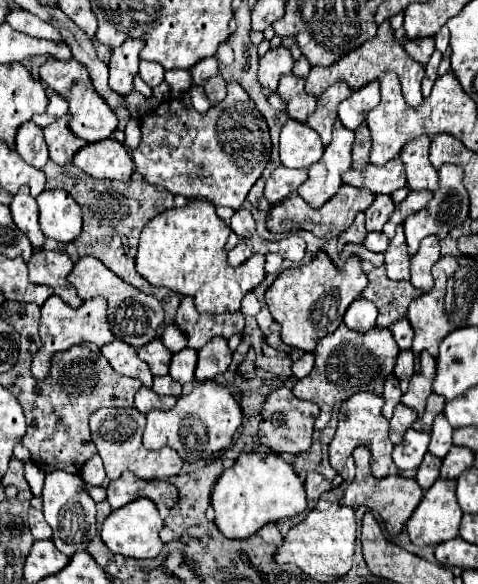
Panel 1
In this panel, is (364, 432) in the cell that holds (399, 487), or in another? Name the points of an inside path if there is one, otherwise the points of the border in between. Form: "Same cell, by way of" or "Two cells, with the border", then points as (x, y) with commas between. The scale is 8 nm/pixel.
Two cells, with the border (353, 454), (353, 452), (358, 447), (366, 446), (371, 451), (370, 467), (373, 476), (375, 478), (381, 479), (393, 474)

